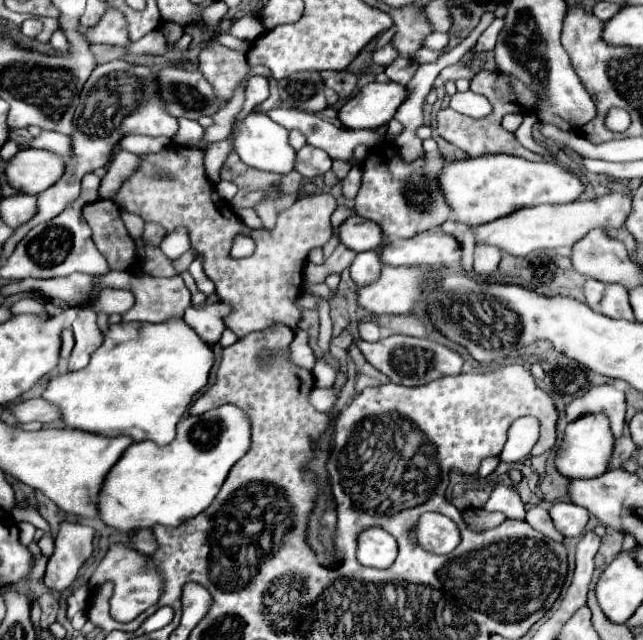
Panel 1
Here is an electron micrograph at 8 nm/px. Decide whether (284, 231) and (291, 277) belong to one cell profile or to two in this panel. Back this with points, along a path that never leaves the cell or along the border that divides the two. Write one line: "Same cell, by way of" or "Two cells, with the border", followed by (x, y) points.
Same cell, by way of (282, 254)

